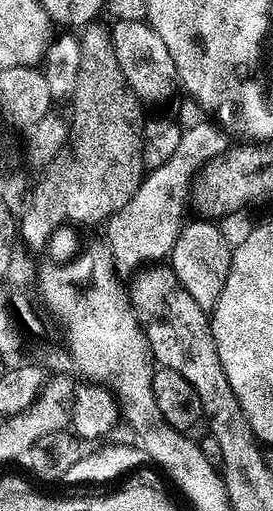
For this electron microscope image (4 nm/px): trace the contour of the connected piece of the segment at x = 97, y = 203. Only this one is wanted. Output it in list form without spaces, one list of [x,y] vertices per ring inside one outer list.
[[[101,24],[85,27],[80,34],[81,63],[78,68],[75,90],[70,96],[69,140],[66,150],[56,155],[56,164],[47,168],[42,184],[36,194],[28,194],[26,204],[18,214],[17,233],[20,240],[32,250],[43,251],[53,234],[65,226],[103,225],[117,214],[133,198],[146,173],[141,148],[144,143],[142,116],[143,105],[135,93],[125,84],[125,77],[118,67],[117,57],[113,55],[111,31]]]

